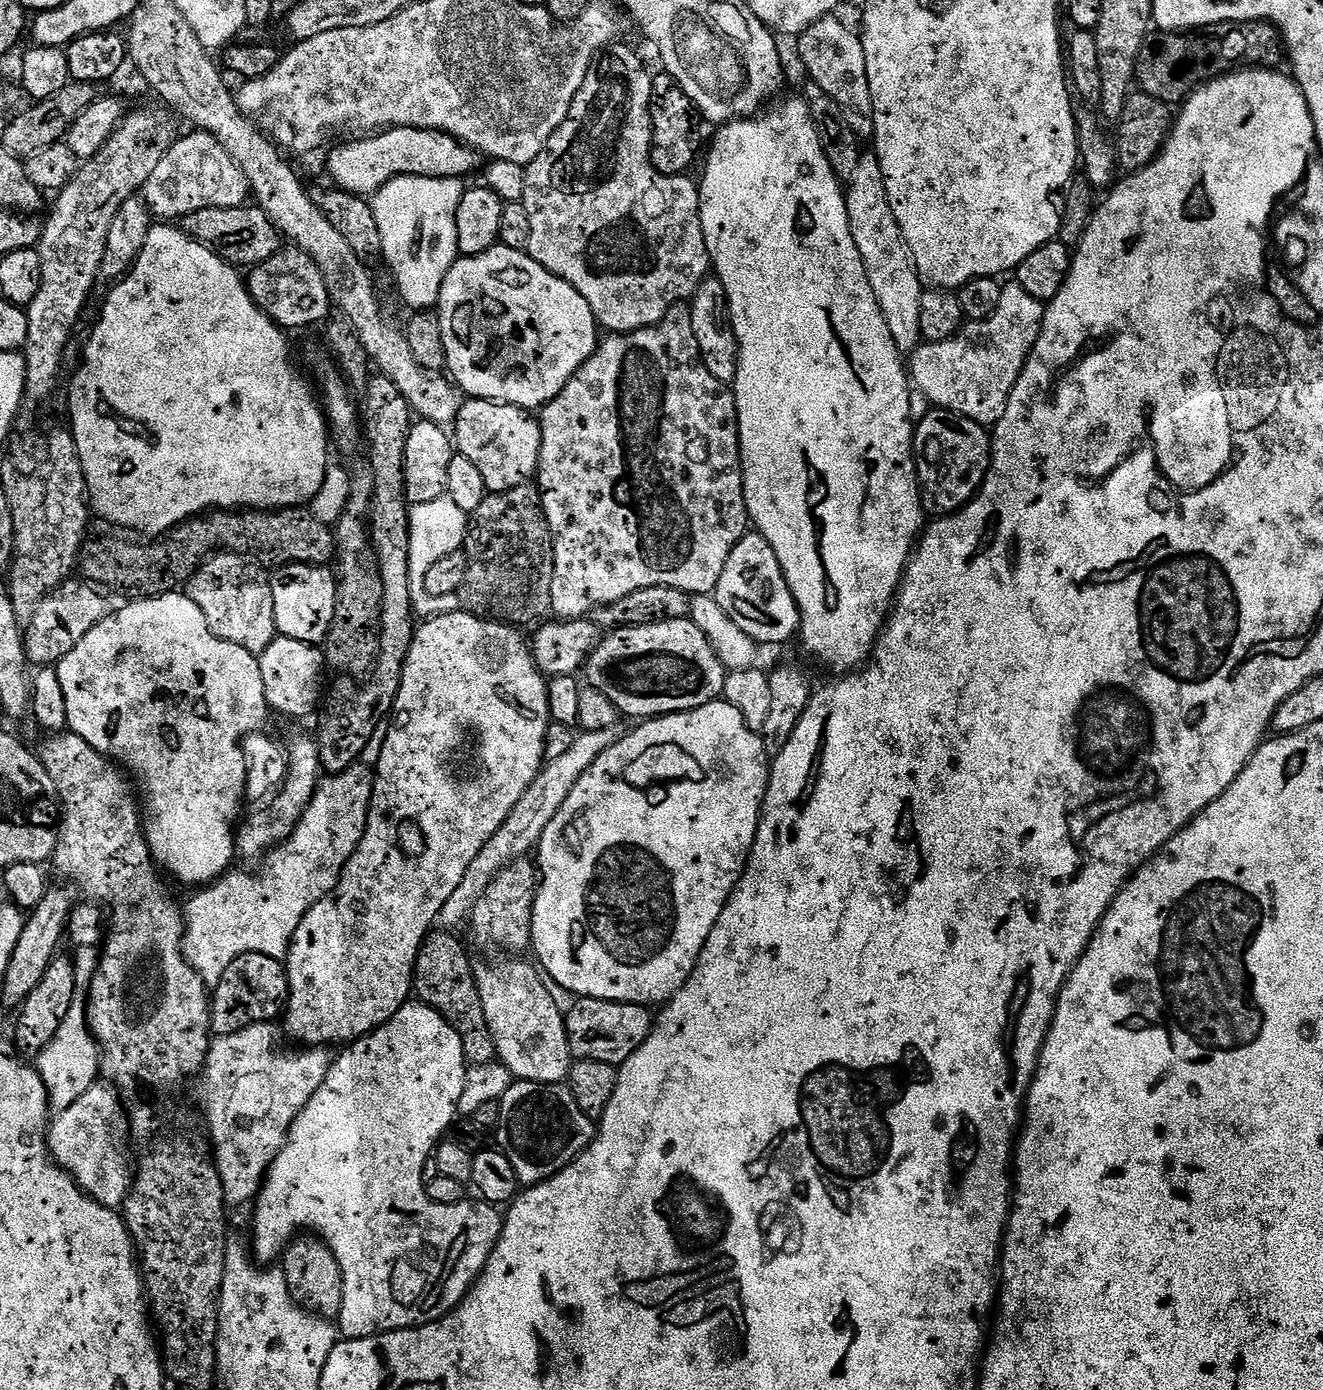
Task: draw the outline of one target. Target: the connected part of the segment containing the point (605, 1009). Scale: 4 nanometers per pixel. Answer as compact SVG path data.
M589 996L577 999L564 1021L573 1057L617 1066L626 1063L630 1054L634 1054L634 1050L638 1050L650 1034L654 1016L648 1012L651 1011L643 1004L599 1000Z

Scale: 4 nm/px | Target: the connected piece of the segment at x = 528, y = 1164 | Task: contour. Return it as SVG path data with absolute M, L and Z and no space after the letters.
M516 1080L499 1100L500 1123L494 1135L499 1151L510 1158L514 1174L521 1185L531 1186L549 1180L570 1162L574 1162L592 1145L598 1127L578 1106L567 1083L543 1084L529 1080Z

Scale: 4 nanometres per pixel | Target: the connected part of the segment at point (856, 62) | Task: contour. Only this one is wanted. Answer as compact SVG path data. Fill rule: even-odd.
M839 15L823 16L820 20L811 24L805 32L800 33L798 43L800 43L800 60L804 63L804 68L808 71L807 79L818 85L822 90L826 90L826 94L837 98L845 98L844 96L861 96L867 98L870 94L870 82L866 78L866 56L864 47L860 41L860 36L854 31L851 32L842 21Z

